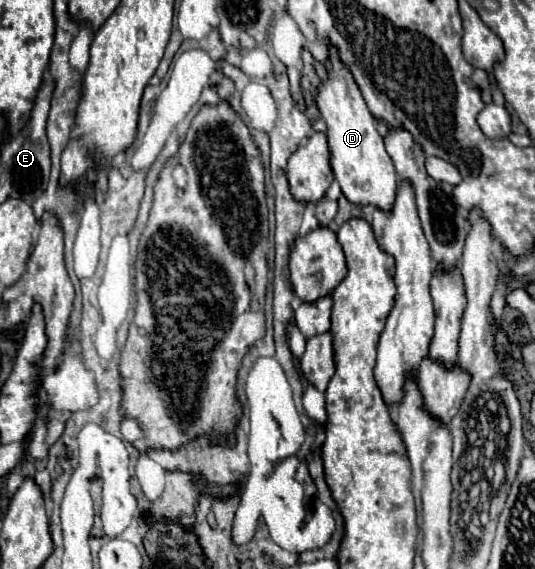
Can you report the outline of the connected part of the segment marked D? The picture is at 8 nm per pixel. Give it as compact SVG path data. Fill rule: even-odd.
M328 44L328 66L324 66L324 78L316 90L316 104L322 120L328 126L328 146L330 146L330 164L334 178L338 180L344 196L356 204L374 204L382 210L392 208L398 176L392 164L392 158L384 150L382 136L376 130L376 120L370 114L358 84L354 82L346 64L338 58L338 48Z

